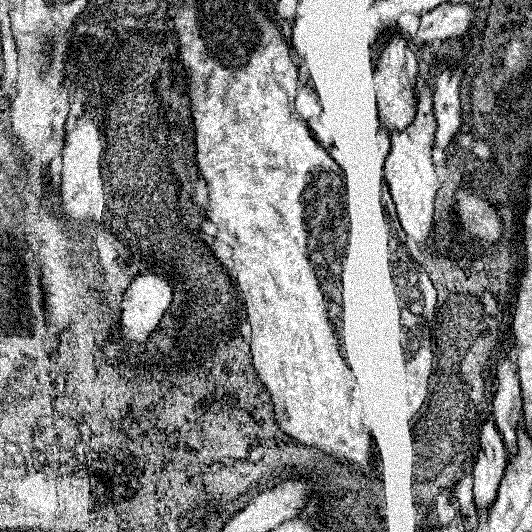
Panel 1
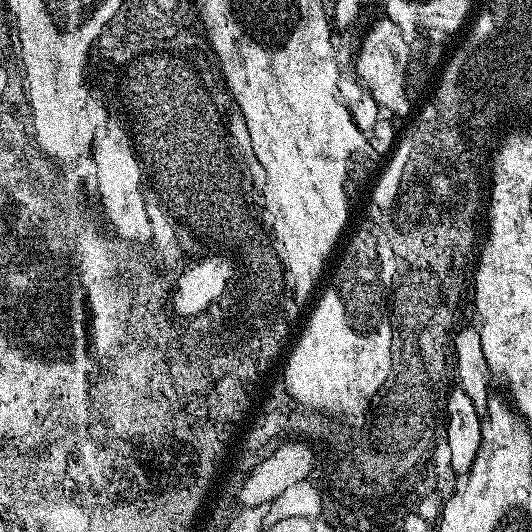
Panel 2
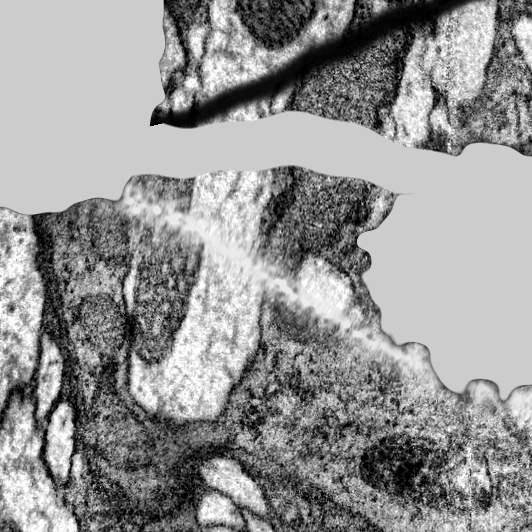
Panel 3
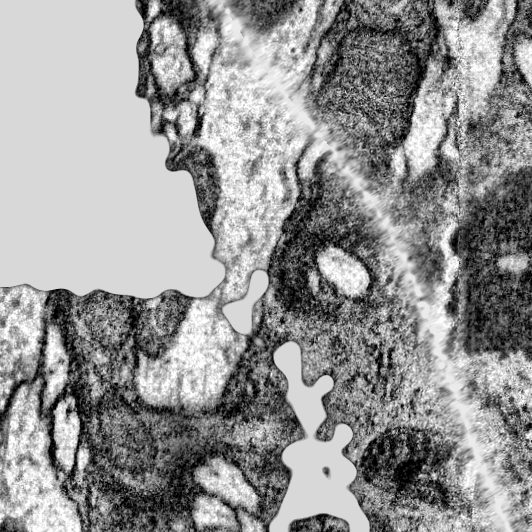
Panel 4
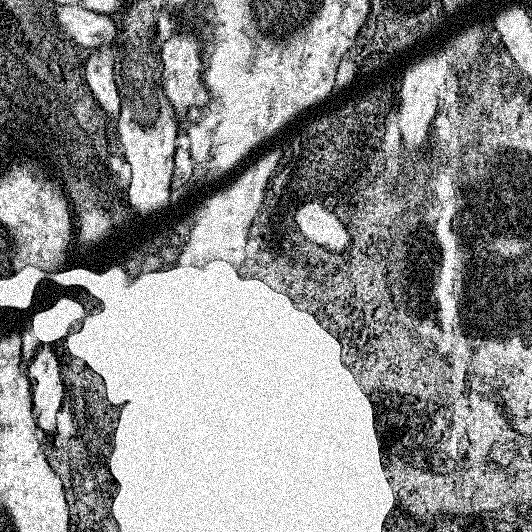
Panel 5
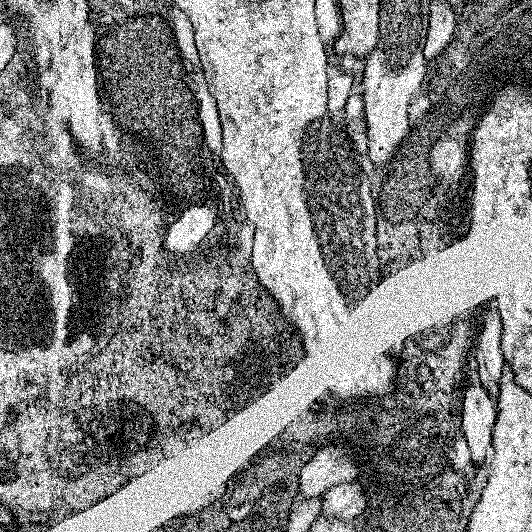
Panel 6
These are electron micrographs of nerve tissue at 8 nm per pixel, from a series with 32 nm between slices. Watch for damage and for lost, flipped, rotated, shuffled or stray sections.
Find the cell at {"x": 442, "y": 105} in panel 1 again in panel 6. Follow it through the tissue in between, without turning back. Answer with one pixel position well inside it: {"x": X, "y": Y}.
{"x": 441, "y": 18}

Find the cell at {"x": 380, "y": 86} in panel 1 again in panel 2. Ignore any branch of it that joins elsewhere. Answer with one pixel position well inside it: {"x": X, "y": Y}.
{"x": 382, "y": 65}

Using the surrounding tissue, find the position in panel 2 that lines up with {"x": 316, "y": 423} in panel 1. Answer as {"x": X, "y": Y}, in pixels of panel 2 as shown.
{"x": 318, "y": 392}

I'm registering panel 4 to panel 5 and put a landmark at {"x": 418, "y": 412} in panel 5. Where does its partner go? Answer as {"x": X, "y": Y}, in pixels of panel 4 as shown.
{"x": 434, "y": 447}

